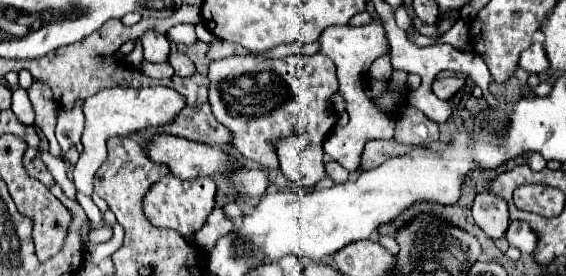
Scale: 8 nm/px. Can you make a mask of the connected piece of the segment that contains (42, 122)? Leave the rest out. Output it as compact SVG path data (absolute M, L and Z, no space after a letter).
M33 82L27 90L29 99L35 108L35 126L43 130L43 134L49 140L49 154L59 158L61 156L61 148L59 142L55 138L55 112L57 112L57 102L53 98L53 92L49 90L49 86L43 86L43 82Z

